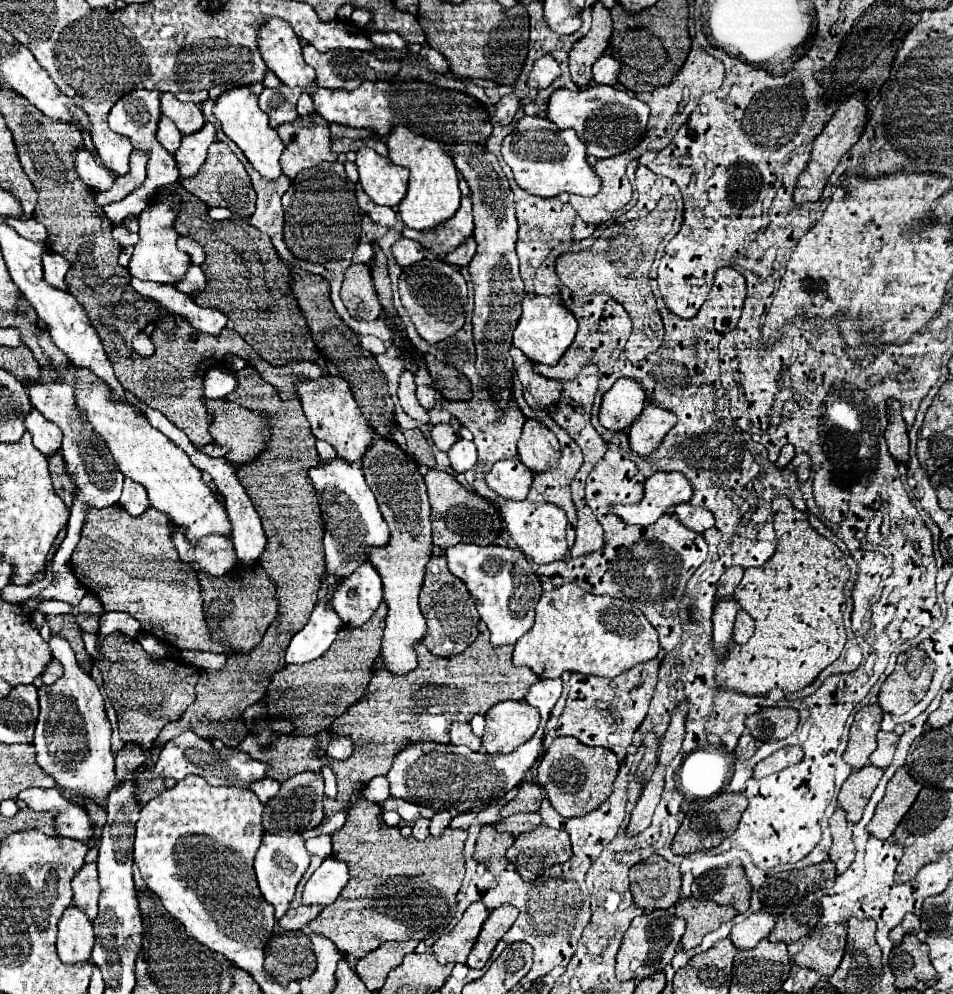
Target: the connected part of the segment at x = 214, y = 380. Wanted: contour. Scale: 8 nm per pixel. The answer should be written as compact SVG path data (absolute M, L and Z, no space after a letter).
M214 366L206 372L204 378L204 394L214 398L214 400L224 400L224 396L228 396L232 390L236 388L236 376L234 372Z

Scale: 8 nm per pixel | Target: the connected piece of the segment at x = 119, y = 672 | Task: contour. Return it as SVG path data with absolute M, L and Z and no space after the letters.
M116 632L108 634L104 640L98 640L96 652L102 658L92 658L92 664L98 666L104 680L104 690L118 714L122 742L136 742L148 750L158 738L160 730L168 722L178 720L194 702L198 672L188 674L188 666L172 656L156 662L148 652L144 652L138 640Z

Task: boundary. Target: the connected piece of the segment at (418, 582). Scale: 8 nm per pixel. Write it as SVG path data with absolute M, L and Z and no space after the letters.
M376 436L366 456L362 456L360 470L374 492L382 510L384 522L390 526L390 542L382 548L370 550L370 562L384 582L384 600L388 604L388 618L382 640L382 662L390 672L406 674L416 668L414 644L426 634L426 620L418 608L418 592L424 580L426 562L432 554L430 504L426 484L418 472L418 464L392 440Z

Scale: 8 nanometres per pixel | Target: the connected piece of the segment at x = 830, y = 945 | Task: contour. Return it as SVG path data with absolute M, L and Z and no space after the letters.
M824 926L814 930L804 942L802 950L794 956L800 968L812 968L822 976L832 976L842 962L846 946L846 926Z

